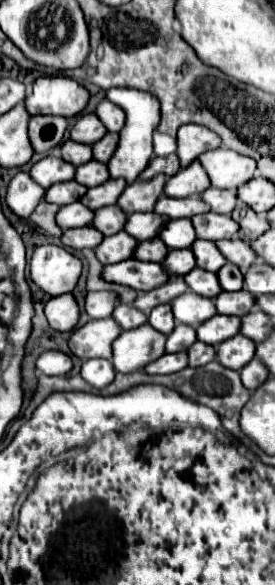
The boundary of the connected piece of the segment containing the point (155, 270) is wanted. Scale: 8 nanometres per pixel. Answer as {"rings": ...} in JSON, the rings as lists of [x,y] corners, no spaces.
{"rings":[[[128,258],[118,264],[104,266],[102,280],[110,284],[122,284],[134,290],[152,290],[156,286],[162,286],[168,280],[168,274],[164,274],[164,268],[160,264]]]}

